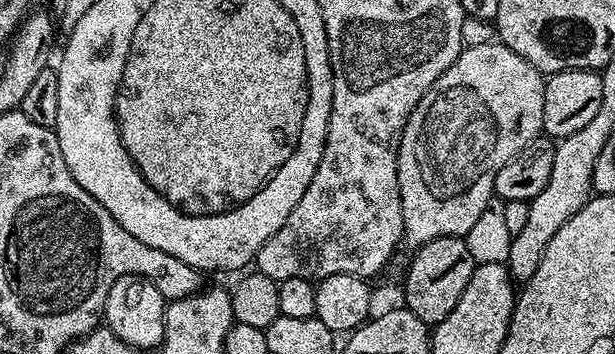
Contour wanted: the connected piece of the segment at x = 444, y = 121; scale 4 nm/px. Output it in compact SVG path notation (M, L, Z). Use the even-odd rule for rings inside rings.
M493 39L481 45L469 44L436 80L434 87L422 95L402 131L396 160L404 241L407 244L419 247L439 237L467 238L470 227L478 223L478 215L482 215L489 201L493 200L498 171L532 140L541 136L545 80L545 74L526 63L522 55Z

